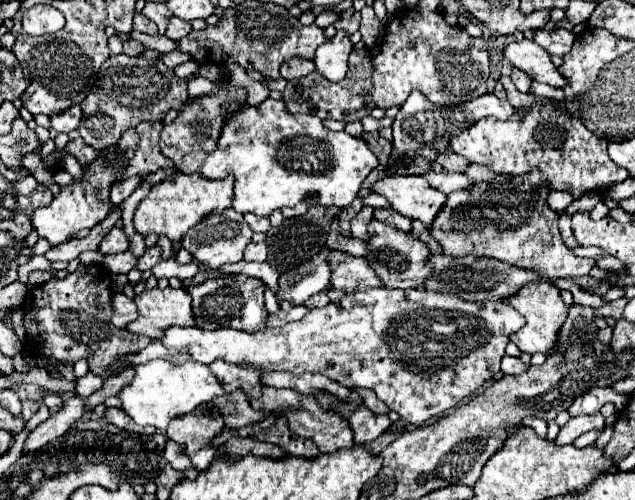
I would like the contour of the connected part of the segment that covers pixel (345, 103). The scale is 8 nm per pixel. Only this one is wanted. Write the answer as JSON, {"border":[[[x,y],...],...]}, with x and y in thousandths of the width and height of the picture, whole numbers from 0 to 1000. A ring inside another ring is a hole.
{"border":[[[559,98],[556,106],[565,106],[565,110],[553,110],[550,142],[546,142],[540,162],[524,166],[524,162],[512,158],[502,142],[493,142],[487,150],[480,150],[477,158],[455,162],[452,178],[446,182],[455,222],[490,226],[490,230],[499,230],[502,238],[534,238],[534,242],[543,242],[543,246],[578,234],[591,214],[591,206],[584,198],[587,170],[581,166],[584,146],[587,146],[584,114],[575,106],[575,98]]]}

